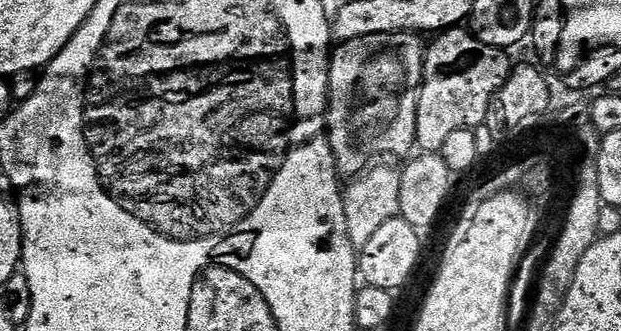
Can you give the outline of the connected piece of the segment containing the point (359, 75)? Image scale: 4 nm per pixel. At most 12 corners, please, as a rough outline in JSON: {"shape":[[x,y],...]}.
{"shape":[[424,43],[337,44],[326,137],[339,176],[379,158],[386,125],[417,137]]}

